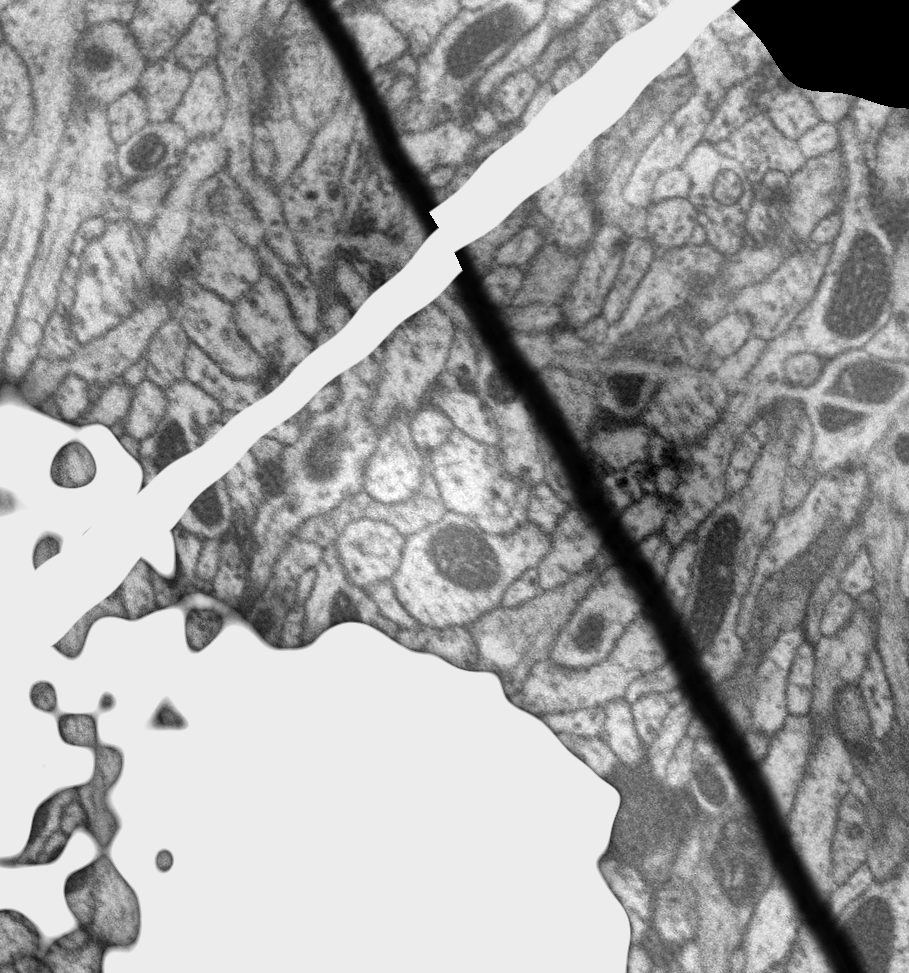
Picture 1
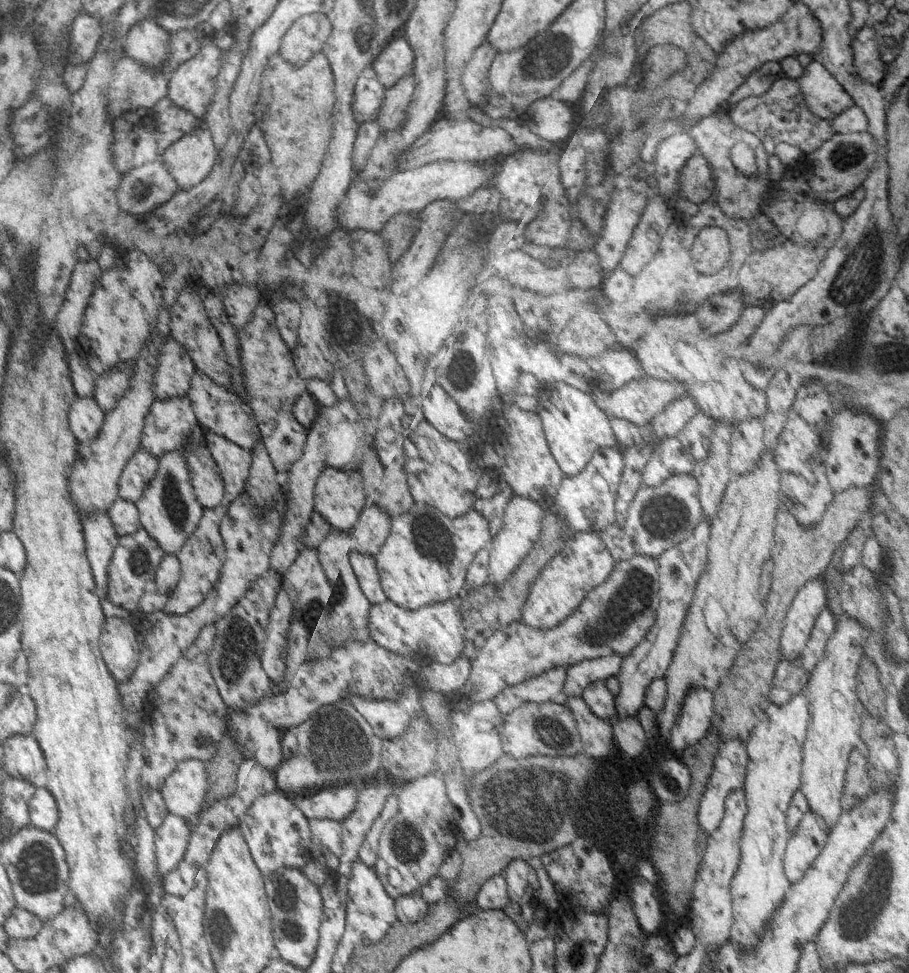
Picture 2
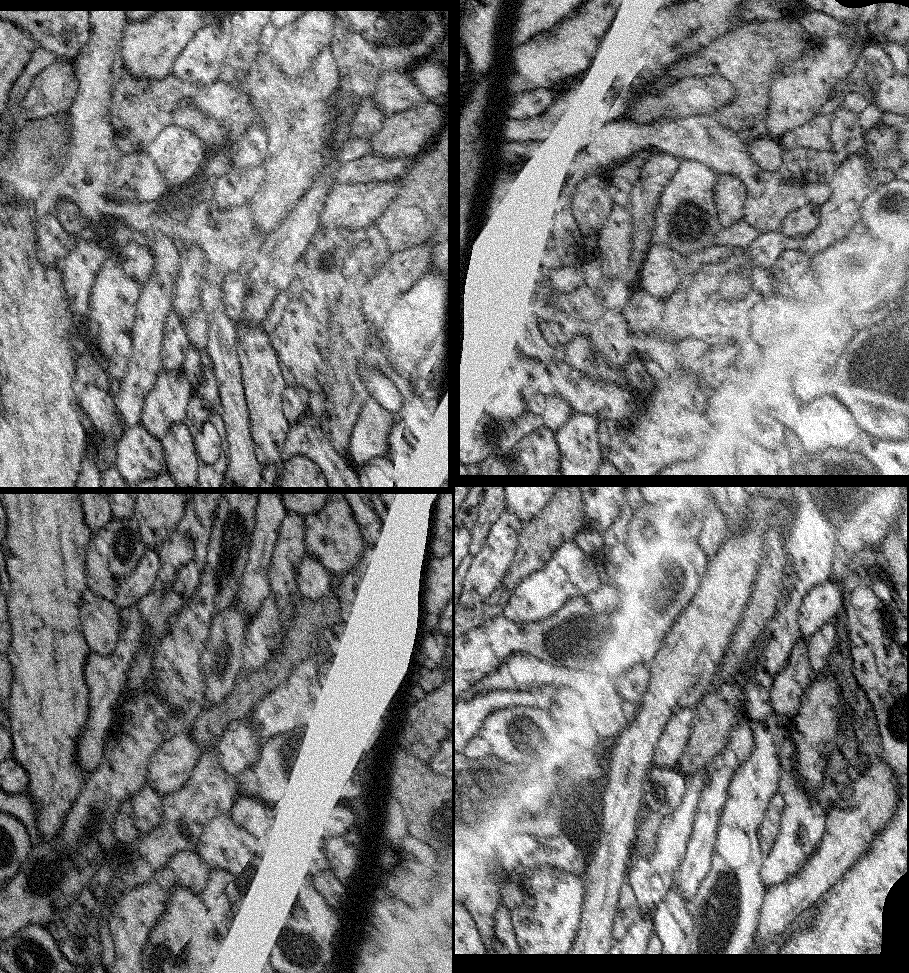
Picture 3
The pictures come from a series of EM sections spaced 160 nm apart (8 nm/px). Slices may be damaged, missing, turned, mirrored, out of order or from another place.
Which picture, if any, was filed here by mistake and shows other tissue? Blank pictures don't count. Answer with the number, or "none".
none

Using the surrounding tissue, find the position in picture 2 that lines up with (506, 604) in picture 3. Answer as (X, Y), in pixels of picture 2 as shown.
(527, 598)

